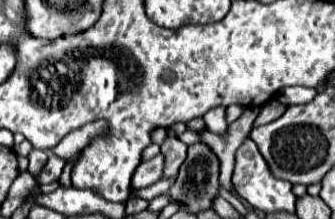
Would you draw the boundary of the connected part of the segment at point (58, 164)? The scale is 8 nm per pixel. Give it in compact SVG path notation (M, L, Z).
M50 153L46 165L34 175L36 183L38 183L38 185L48 185L48 183L52 183L52 181L58 181L58 179L60 179L60 173L62 173L62 169L64 169L64 165L66 165L64 159L60 159L58 155Z

